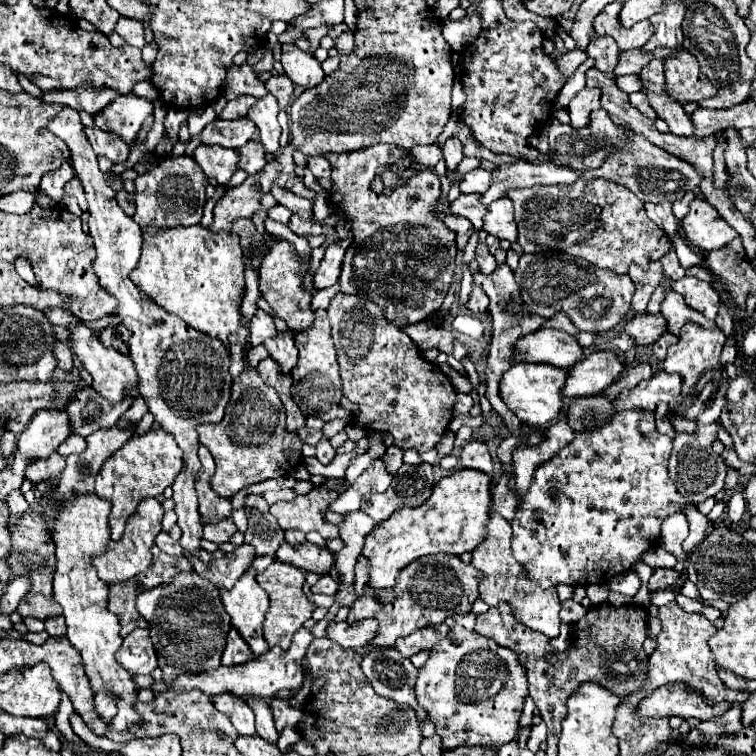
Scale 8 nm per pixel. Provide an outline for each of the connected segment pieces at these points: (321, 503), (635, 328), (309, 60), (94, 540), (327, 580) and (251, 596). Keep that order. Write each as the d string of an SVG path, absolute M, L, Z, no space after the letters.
M315 488L305 496L297 496L293 502L277 502L269 508L269 512L277 518L279 526L287 530L301 532L319 532L325 540L337 538L339 528L327 522L325 512L329 508L329 490Z
M631 314L623 326L637 346L647 346L657 342L657 338L667 330L665 318L661 314Z
M283 44L281 64L289 80L301 88L313 88L325 78L317 58L299 50L295 44Z
M95 494L79 496L75 502L67 502L61 508L61 514L53 526L53 542L55 542L55 556L57 556L57 570L53 578L53 598L61 604L65 624L67 624L67 638L69 642L81 652L83 668L89 678L93 694L107 692L115 694L117 700L117 716L111 720L107 728L107 738L117 744L127 744L129 740L137 738L129 726L141 724L141 714L135 710L139 686L135 684L133 676L115 660L115 652L121 648L121 624L115 614L107 610L107 596L109 586L105 586L97 578L97 570L93 568L95 556L107 552L111 542L109 532L109 502L97 498Z
M327 574L327 576L323 576L315 586L311 586L311 590L313 590L313 592L319 592L319 594L329 594L329 596L333 596L335 590L337 590L337 584L335 584L335 580Z
M249 568L233 586L233 590L221 590L221 600L227 614L231 616L233 628L245 638L253 658L259 658L269 650L263 638L263 620L269 608L269 598L265 590L255 580L255 568Z

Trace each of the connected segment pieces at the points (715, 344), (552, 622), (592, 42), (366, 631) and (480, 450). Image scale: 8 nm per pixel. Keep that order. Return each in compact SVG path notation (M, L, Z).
M685 326L679 334L679 342L669 346L667 358L663 362L663 370L667 374L679 374L683 380L679 396L671 402L669 408L669 420L677 434L695 434L699 424L711 424L719 420L719 414L725 406L725 392L729 384L729 376L719 362L721 348L725 344L725 334L717 330L701 330L701 326Z
M493 510L489 514L491 514L489 526L487 526L489 534L485 542L477 546L471 560L471 564L485 574L485 578L479 584L479 598L489 606L497 606L497 602L509 602L515 608L513 614L521 624L525 624L531 630L543 632L547 638L559 636L561 602L557 598L557 592L539 588L537 584L529 582L525 574L521 574L521 566L517 566L517 560L511 554L511 524Z
M593 32L589 36L587 54L591 58L595 58L595 68L599 68L601 72L605 72L607 76L613 78L613 68L617 66L617 58L619 58L619 48L613 42L613 38Z
M361 620L353 626L347 626L347 622L331 622L325 630L325 638L339 644L341 648L353 648L361 650L369 638L373 638L377 630L377 620Z
M469 440L461 448L461 466L475 468L475 470L481 470L481 472L493 476L493 460L491 460L491 454L489 454L485 442Z

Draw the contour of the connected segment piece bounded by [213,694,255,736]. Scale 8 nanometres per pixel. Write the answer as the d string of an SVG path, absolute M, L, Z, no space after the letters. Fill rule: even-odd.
M221 694L221 696L213 698L213 702L215 702L217 710L225 712L231 718L231 722L239 734L255 736L255 714L243 698L233 698L231 694Z

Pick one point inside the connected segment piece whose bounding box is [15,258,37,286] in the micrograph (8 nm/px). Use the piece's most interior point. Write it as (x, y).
(22, 266)

